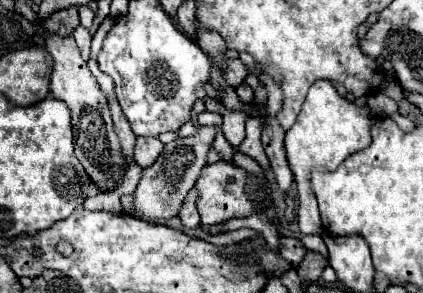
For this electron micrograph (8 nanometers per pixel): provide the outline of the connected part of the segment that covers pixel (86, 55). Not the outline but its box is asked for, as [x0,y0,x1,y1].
[73,25,92,62]

